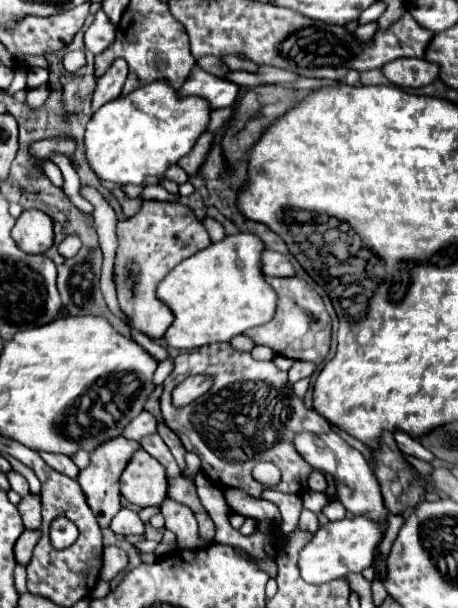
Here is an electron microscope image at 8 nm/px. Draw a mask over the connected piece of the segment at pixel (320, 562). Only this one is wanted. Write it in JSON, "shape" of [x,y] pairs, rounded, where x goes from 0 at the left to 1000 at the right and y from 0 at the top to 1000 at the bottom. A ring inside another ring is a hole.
{"shape":[[[803,850],[742,854],[742,857],[725,857],[699,867],[690,883],[681,883],[672,896],[655,906],[651,936],[655,936],[659,952],[668,959],[699,962],[699,959],[716,959],[716,956],[755,949],[760,942],[795,939],[799,933],[812,929],[830,883],[834,883],[834,863],[808,857]]]}

